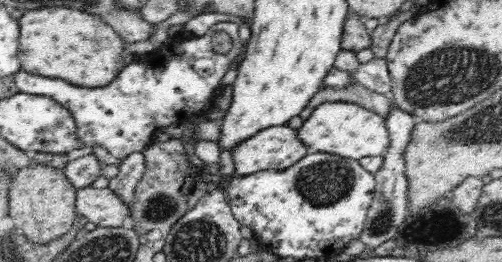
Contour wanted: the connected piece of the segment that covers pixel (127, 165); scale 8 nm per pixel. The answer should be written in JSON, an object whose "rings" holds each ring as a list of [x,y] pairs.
{"rings":[[[139,151],[129,154],[122,161],[119,173],[109,181],[108,187],[129,207],[135,189],[145,172],[145,157],[143,151]]]}

